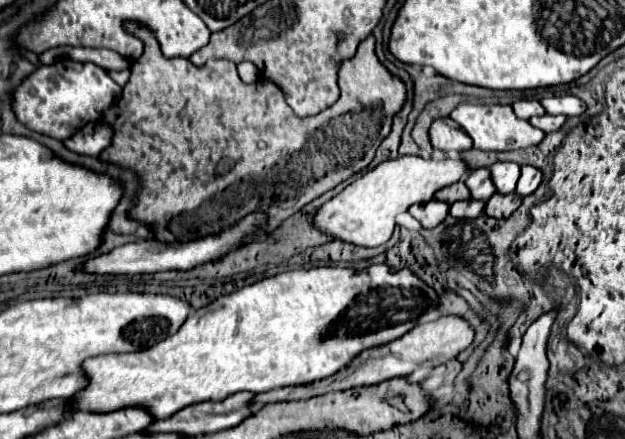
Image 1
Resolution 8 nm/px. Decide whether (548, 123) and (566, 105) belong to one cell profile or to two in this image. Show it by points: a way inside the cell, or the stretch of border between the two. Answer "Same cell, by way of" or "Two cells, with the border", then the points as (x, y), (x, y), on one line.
Two cells, with the border (545, 113), (554, 116), (567, 116), (569, 119)

